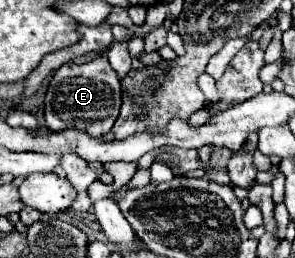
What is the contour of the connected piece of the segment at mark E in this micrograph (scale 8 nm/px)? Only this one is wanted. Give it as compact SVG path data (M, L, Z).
M101 53L89 63L75 65L75 63L65 63L61 65L47 89L45 95L45 127L51 133L67 131L67 129L77 129L87 133L89 137L101 137L111 131L121 107L121 85L117 73L111 69L107 55Z

